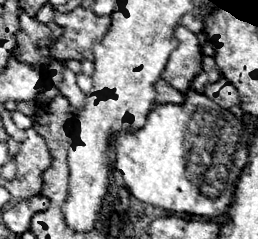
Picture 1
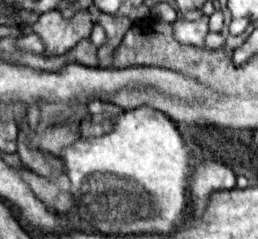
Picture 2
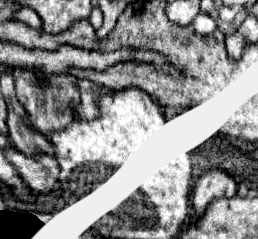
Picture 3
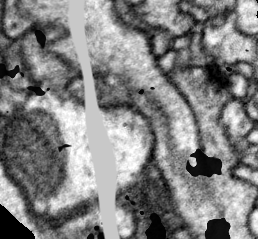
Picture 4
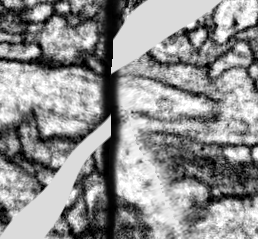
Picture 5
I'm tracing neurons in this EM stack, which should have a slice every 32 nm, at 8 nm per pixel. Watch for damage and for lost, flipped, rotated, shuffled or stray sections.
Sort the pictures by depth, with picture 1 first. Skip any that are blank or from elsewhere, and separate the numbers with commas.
1, 5, 4, 2, 3

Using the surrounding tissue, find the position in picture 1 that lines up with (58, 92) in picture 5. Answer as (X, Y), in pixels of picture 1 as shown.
(127, 47)

